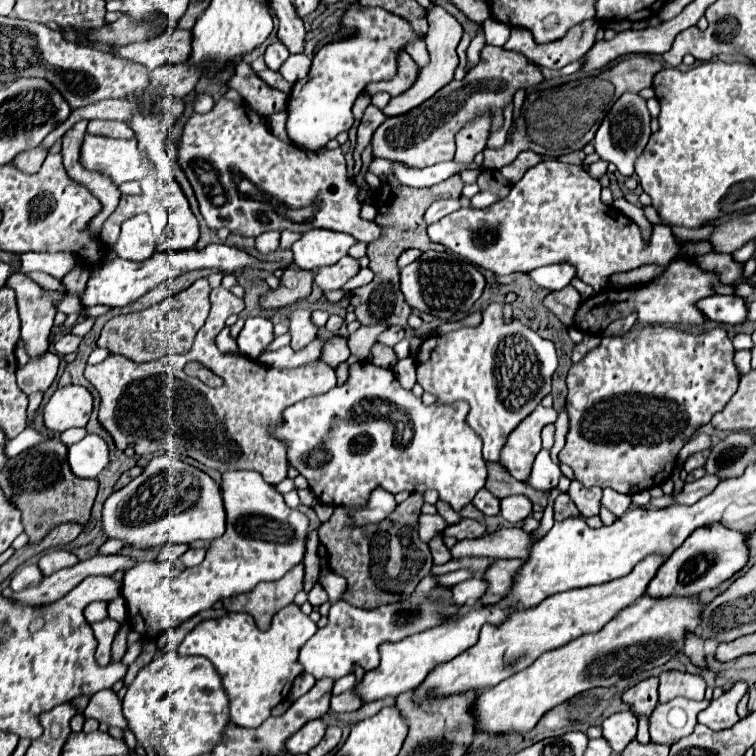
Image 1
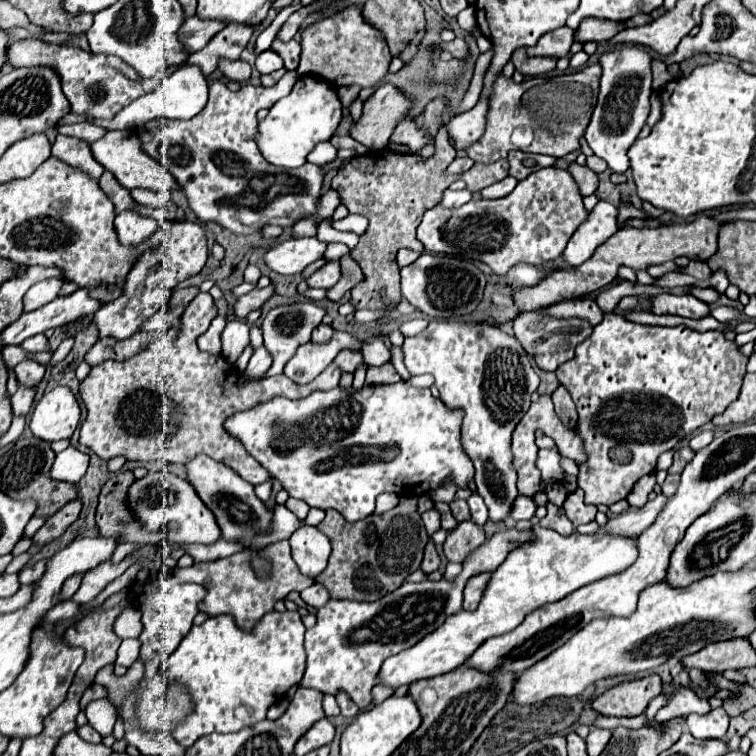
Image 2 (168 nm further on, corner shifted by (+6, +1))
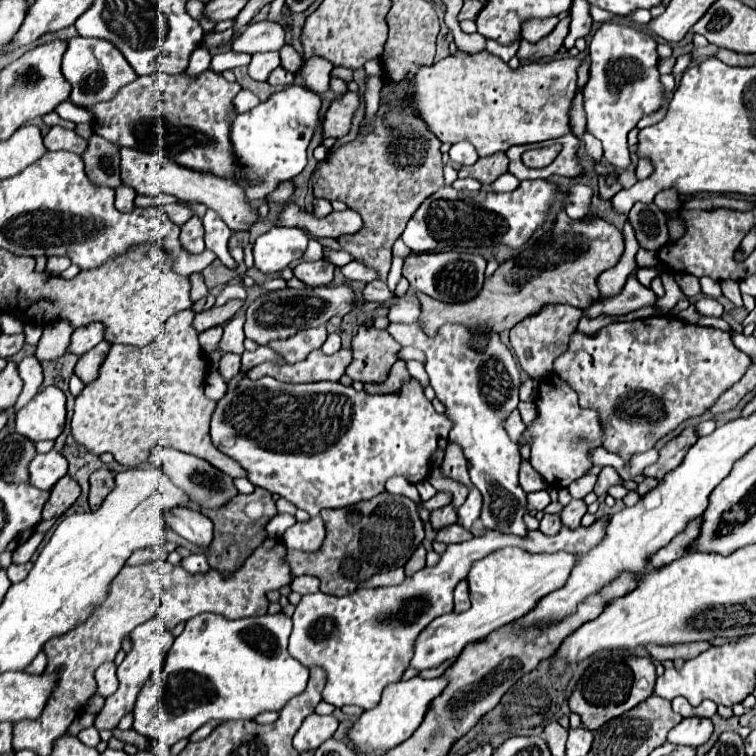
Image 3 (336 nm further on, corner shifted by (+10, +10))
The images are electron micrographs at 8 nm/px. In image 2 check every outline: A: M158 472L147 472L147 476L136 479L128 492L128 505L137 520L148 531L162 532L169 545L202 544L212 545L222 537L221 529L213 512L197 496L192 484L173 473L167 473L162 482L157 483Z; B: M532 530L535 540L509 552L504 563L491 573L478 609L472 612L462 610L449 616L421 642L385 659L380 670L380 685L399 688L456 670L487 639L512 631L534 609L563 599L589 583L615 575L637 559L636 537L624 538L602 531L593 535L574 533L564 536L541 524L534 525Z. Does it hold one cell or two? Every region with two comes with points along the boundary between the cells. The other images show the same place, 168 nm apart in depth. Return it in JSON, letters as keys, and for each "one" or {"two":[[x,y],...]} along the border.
{"A":"one","B":"one"}

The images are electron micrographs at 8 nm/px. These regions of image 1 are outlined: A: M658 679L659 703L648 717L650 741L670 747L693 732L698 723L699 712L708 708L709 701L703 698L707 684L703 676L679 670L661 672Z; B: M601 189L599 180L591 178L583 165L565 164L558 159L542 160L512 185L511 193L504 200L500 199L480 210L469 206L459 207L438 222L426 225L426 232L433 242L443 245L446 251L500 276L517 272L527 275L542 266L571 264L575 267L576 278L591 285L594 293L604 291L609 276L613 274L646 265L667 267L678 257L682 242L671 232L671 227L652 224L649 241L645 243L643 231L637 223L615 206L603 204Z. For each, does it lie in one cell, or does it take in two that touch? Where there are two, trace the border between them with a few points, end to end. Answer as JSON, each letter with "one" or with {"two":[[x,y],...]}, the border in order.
{"A":{"two":[[704,699],[696,700],[677,696],[659,703]]},"B":"one"}

